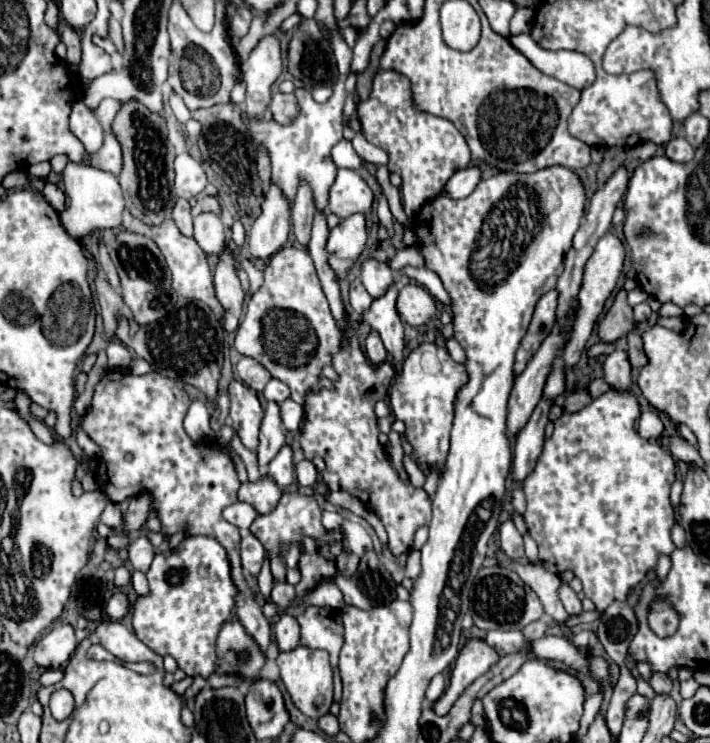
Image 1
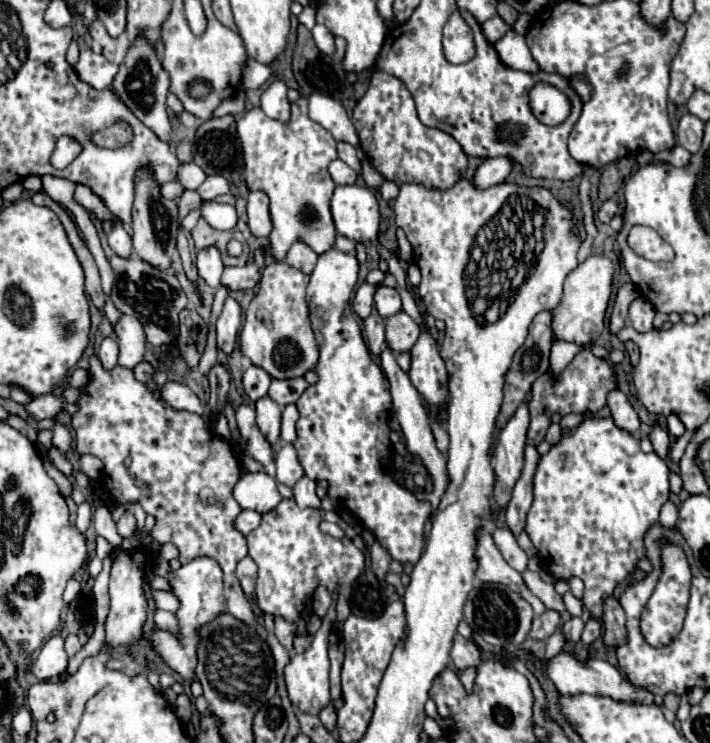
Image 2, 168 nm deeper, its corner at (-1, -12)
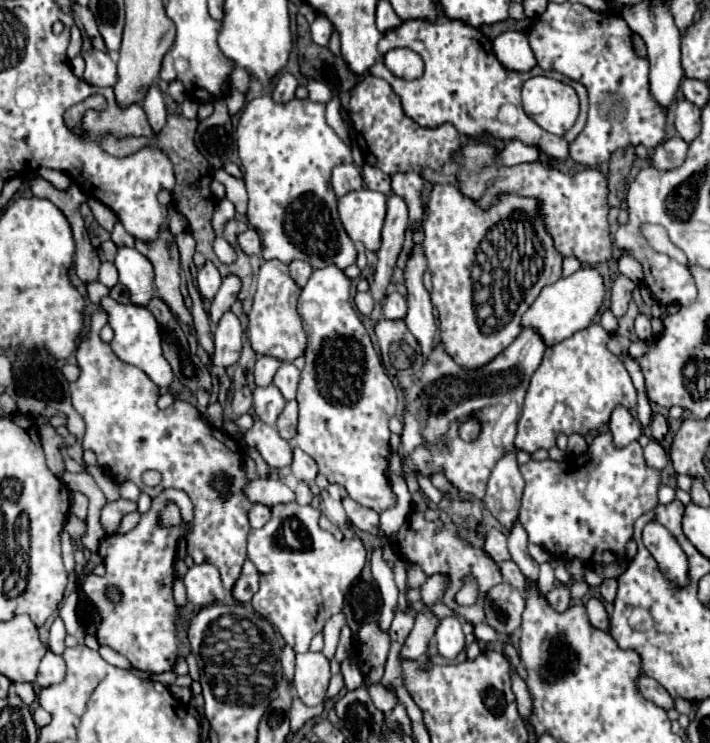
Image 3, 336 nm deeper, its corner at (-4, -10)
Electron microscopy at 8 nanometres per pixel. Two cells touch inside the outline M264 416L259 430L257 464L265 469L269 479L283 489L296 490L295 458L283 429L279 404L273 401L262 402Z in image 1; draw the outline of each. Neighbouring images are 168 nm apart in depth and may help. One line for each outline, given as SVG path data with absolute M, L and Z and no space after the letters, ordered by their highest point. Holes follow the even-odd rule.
M264 401L262 405L264 416L259 430L257 464L260 468L266 469L287 442L287 438L284 438L287 433L283 429L279 404L273 401Z
M287 441L278 451L278 454L274 456L274 459L270 461L269 467L265 469L265 472L269 479L283 491L296 490L295 463L295 458L292 460L290 442Z

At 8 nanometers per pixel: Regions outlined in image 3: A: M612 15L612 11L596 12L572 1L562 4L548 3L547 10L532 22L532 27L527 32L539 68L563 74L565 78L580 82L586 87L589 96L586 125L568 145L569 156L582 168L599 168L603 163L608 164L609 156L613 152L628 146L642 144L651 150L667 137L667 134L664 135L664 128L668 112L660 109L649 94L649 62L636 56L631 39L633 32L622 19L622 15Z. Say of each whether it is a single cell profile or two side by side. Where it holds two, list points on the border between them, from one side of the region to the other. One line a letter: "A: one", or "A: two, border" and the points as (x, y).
A: one

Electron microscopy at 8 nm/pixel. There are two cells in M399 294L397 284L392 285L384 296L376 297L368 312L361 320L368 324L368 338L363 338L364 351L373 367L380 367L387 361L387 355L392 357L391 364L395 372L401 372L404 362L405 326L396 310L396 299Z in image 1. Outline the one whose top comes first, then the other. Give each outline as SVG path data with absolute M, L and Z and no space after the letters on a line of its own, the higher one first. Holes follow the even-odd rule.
M397 284L392 285L384 296L376 297L368 312L362 315L361 320L366 320L368 328L374 329L380 335L386 348L387 355L392 357L391 364L395 372L401 372L404 362L405 326L396 310L396 299L399 294Z
M374 329L368 330L368 338L363 338L364 351L369 359L369 362L372 363L373 367L380 367L382 363L387 361L387 352L384 347L384 343L378 335L378 332Z

